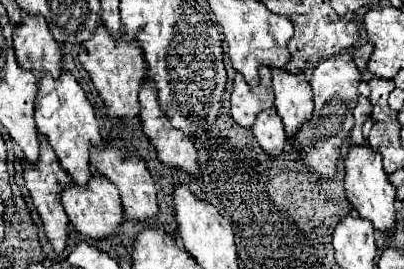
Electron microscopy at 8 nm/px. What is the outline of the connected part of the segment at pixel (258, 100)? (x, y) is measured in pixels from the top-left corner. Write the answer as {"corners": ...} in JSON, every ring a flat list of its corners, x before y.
{"corners":[[263,67,259,75,261,75,259,87,251,87,245,83,243,77,239,77,239,73,235,75,233,93,231,93,231,117,239,127,247,127,247,129,253,127,257,115,273,107,275,95,271,85,271,71]]}

